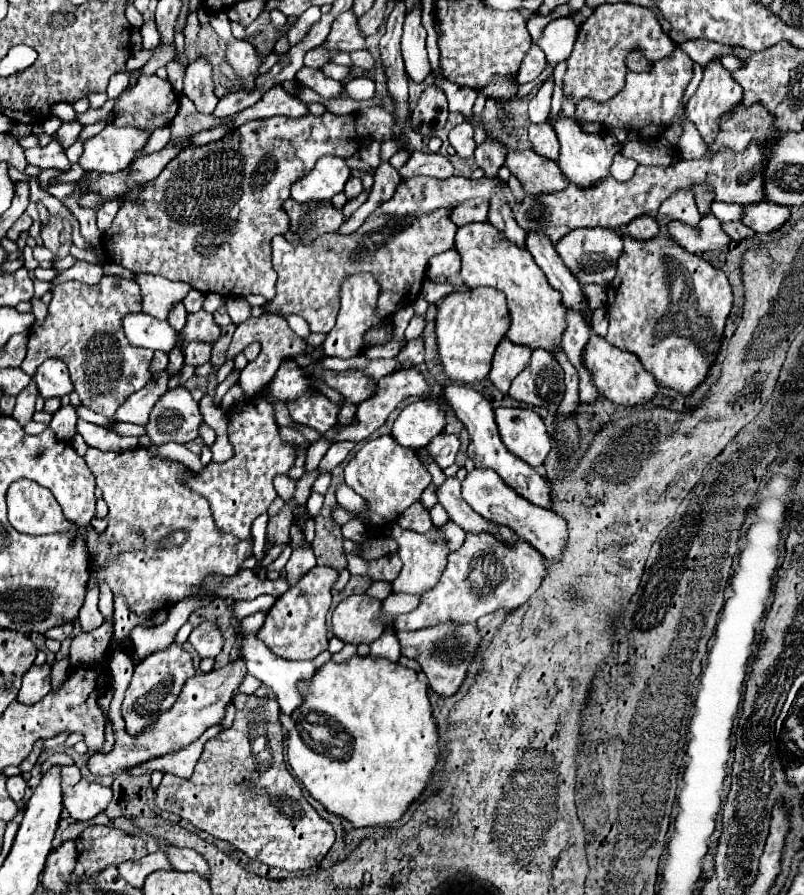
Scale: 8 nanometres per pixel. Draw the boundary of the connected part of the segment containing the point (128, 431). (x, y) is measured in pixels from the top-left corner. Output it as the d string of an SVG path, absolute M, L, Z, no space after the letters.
M119 423L119 425L113 425L111 429L113 429L113 431L117 431L119 435L135 435L135 437L145 435L145 427L131 425L131 423Z

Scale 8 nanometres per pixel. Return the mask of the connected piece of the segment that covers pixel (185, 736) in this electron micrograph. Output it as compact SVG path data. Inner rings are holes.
M117 649L113 653L113 659L109 661L109 671L113 675L113 701L111 701L111 719L113 719L113 731L115 731L115 749L107 755L103 753L95 753L87 767L93 775L115 775L119 771L125 771L129 767L135 767L135 765L141 765L153 757L161 757L165 753L173 753L185 745L189 745L191 741L199 739L205 729L217 725L219 721L223 721L225 717L225 711L227 711L227 705L231 703L233 695L237 693L243 677L247 675L245 671L245 663L241 663L241 659L237 661L231 661L227 663L225 667L221 669L213 669L209 673L203 673L203 675L195 675L193 679L189 679L189 683L183 687L179 699L177 699L177 705L173 705L167 713L163 713L155 723L153 727L149 725L141 735L137 737L131 737L127 731L125 731L125 723L121 719L121 701L123 701L123 691L127 689L129 685L129 679L131 679L131 673L133 673L133 661L131 657L127 657L121 649Z

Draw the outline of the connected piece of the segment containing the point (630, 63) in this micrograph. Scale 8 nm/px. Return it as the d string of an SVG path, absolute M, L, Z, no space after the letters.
M633 49L633 51L627 55L627 69L629 69L629 71L645 73L645 71L651 71L651 67L653 67L653 61L645 59L639 49Z

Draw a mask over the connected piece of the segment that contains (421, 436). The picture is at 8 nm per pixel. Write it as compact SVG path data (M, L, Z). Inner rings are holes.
M433 399L415 401L407 405L393 423L391 437L407 449L423 449L445 427L447 401L435 403Z

